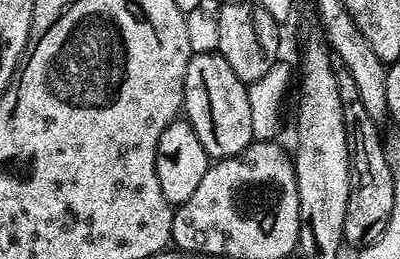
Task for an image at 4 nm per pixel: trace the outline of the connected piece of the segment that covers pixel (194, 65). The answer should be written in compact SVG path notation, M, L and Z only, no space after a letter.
M196 51L192 54L186 67L182 113L198 135L198 143L202 143L209 158L236 157L254 140L250 102L247 98L248 85L240 81L238 75L234 75L230 63L226 63L226 59L219 51L211 52Z

